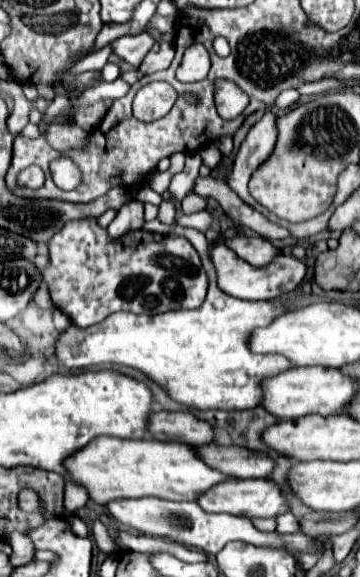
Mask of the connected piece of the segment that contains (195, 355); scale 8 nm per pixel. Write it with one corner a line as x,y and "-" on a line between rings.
210,265
206,269
210,277
210,287
208,295
202,307
196,311
168,311
164,315
148,317
148,315
132,315
132,313
116,313
104,319
104,323
98,323
96,327
88,329
78,329
78,327
68,327
58,341
56,347
56,359
58,363
70,367
70,369
80,369
80,367
92,367
92,365
102,365
102,363
118,363
118,365
128,365
134,367
142,373
146,373
152,381
160,383
162,387
168,389
168,395
184,403
188,407
196,409
222,409
222,411
234,411
234,409
252,409
260,407
264,401
262,393
262,383
278,373
284,373
292,369
294,365
282,357
282,355
256,355
250,351
250,337
256,327
268,327
268,323
276,321
280,315
290,311
288,303
280,301
242,301
226,295
224,291
218,289
216,273

